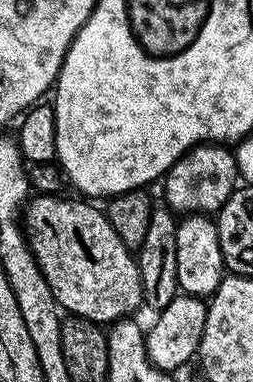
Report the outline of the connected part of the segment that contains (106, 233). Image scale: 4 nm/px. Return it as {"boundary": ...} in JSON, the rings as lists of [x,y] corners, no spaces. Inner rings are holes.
{"boundary":[[[36,195],[29,200],[23,212],[24,235],[32,249],[34,259],[40,265],[50,291],[56,297],[56,304],[65,314],[85,317],[97,323],[115,323],[133,316],[139,305],[145,304],[144,284],[140,282],[140,266],[133,250],[118,239],[118,231],[110,223],[103,208],[95,209],[95,204],[84,199],[71,201],[65,195]]]}

